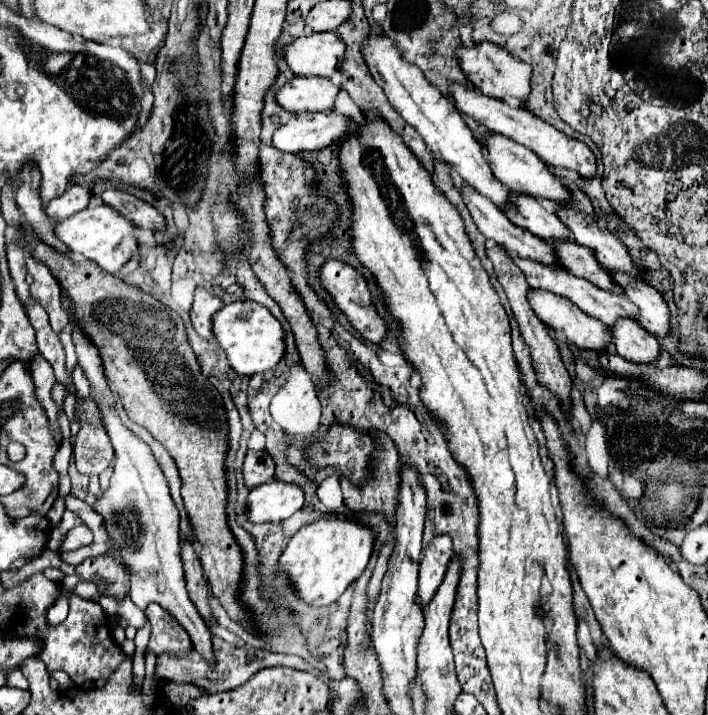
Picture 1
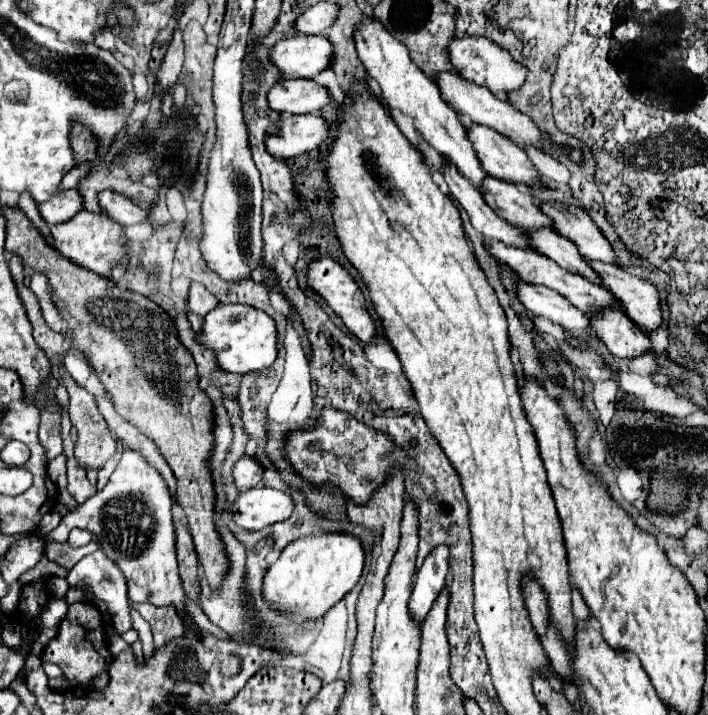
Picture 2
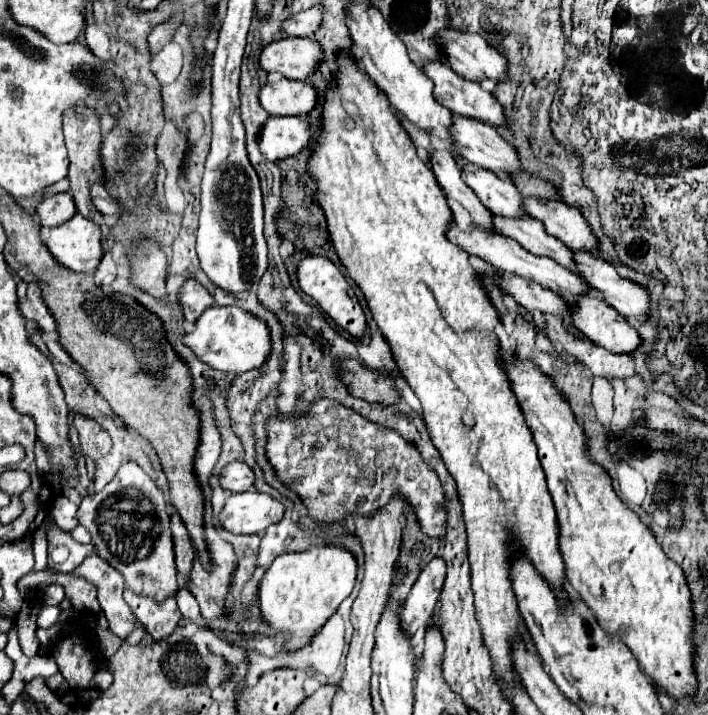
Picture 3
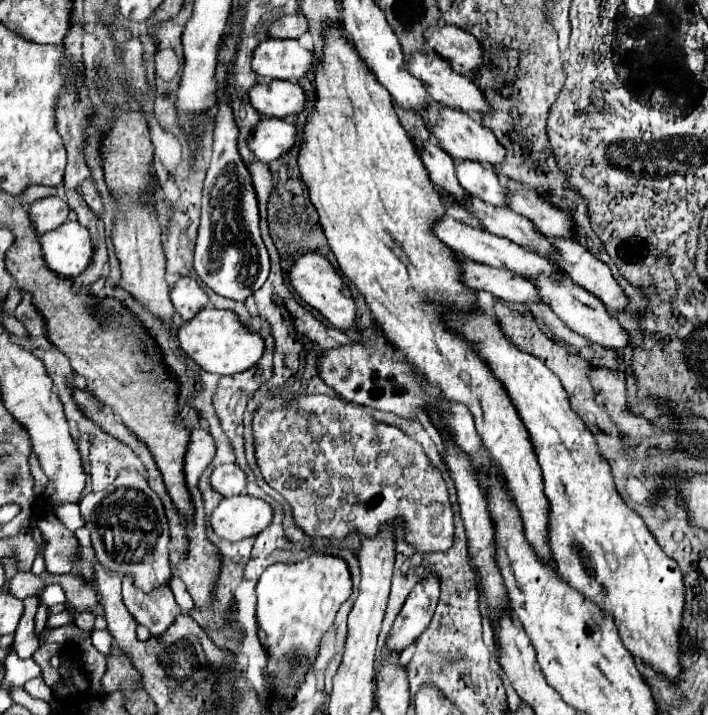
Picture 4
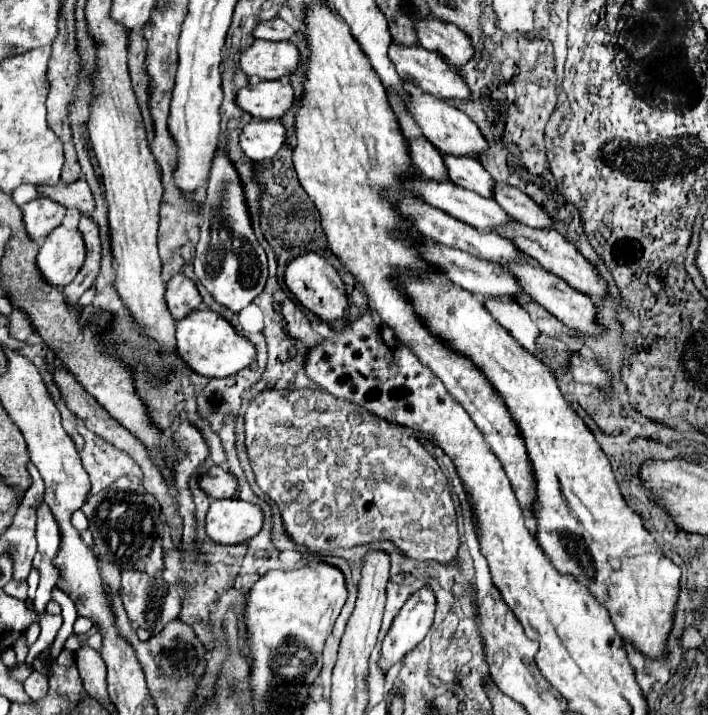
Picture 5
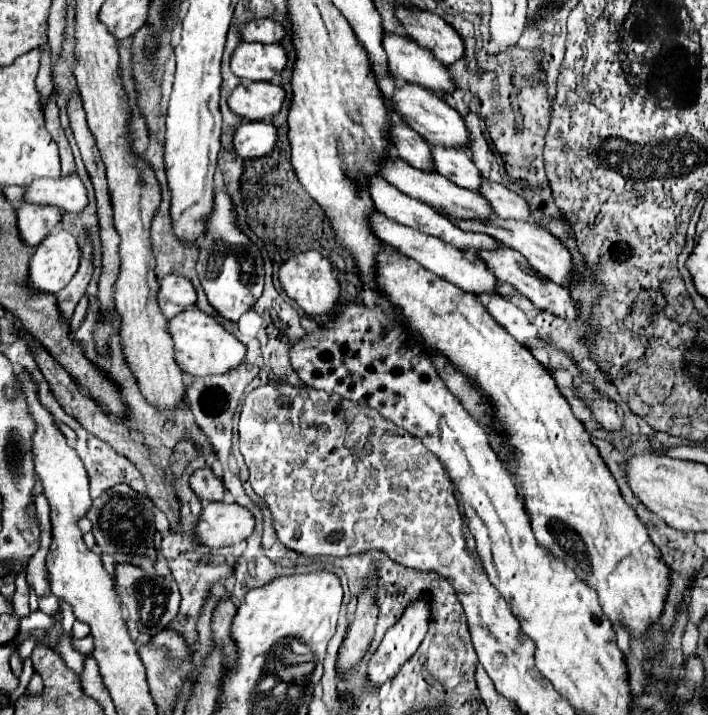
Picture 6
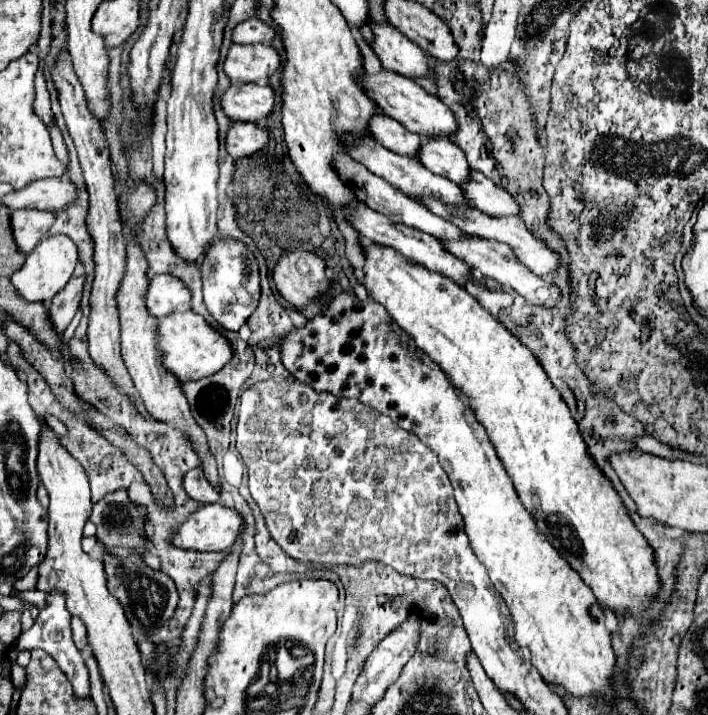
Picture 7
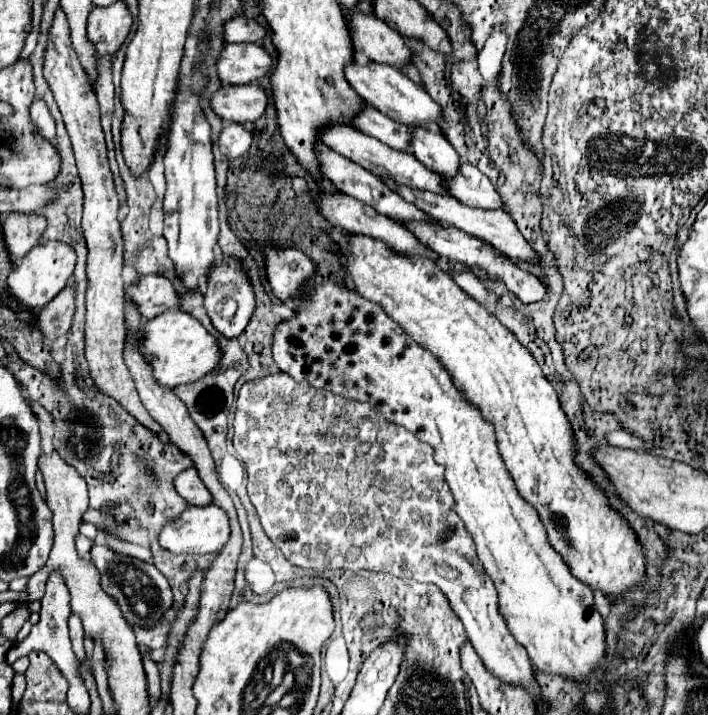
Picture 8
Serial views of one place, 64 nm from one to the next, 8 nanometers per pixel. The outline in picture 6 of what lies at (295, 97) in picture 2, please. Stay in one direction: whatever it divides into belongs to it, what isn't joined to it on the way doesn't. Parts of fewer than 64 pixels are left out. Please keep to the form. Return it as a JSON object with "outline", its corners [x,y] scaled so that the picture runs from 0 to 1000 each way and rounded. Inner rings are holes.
{"outline":[[[347,115],[339,117],[322,137],[328,157],[347,168],[384,168],[398,151],[404,129],[384,115]]]}

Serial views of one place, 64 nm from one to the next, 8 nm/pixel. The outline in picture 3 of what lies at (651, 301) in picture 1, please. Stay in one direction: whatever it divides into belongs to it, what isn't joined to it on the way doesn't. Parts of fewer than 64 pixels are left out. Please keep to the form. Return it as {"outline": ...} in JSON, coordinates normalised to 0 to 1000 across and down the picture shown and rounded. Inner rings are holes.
{"outline":[[[811,352],[816,380],[836,406],[850,408],[850,417],[893,450],[910,453],[918,436],[918,408],[912,400],[879,389],[870,375],[833,352]]]}

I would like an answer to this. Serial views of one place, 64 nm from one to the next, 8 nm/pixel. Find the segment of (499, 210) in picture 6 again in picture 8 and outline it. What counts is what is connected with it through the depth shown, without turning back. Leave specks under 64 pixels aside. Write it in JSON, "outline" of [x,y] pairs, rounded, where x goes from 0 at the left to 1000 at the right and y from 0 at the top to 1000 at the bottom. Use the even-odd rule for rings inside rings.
{"outline":[[[655,227],[655,235],[650,235],[650,246],[644,246],[644,252],[633,252],[630,246],[627,252],[636,271],[644,274],[653,285],[681,294],[712,294],[706,271],[672,232]]]}

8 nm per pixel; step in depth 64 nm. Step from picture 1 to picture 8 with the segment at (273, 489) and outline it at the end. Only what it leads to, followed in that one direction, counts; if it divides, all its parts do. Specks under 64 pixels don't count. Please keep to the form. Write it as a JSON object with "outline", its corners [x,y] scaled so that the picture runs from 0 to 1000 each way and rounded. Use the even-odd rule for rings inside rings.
{"outline":[[[305,705],[288,710],[271,708],[263,716],[257,716],[246,730],[229,738],[226,764],[246,775],[294,775],[311,772],[319,764],[322,752],[325,752],[325,724],[314,710],[308,710]]]}

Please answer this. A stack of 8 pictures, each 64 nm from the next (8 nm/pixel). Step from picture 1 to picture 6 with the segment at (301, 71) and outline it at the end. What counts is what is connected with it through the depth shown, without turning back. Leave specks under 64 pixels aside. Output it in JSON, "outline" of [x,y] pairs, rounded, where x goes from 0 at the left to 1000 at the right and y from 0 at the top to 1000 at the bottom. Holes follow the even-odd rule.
{"outline":[[[345,59],[328,78],[328,101],[342,112],[384,112],[398,103],[407,84],[398,62]]]}

